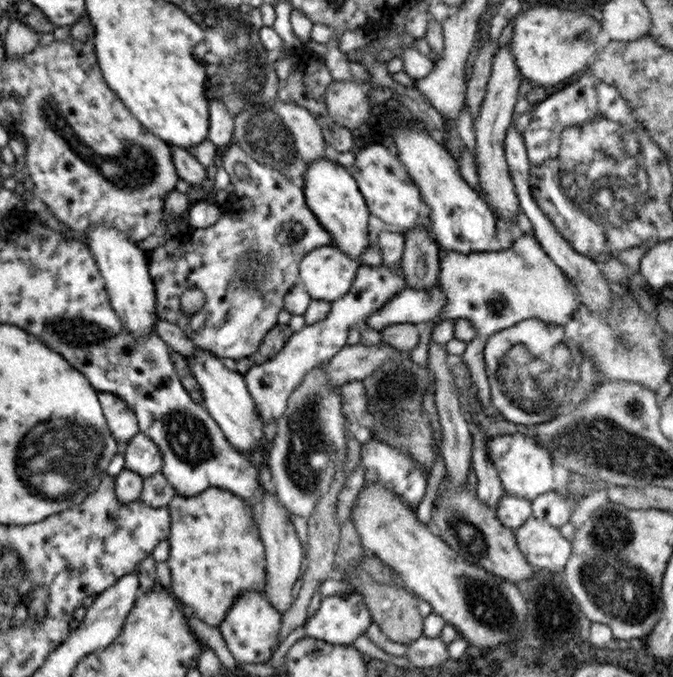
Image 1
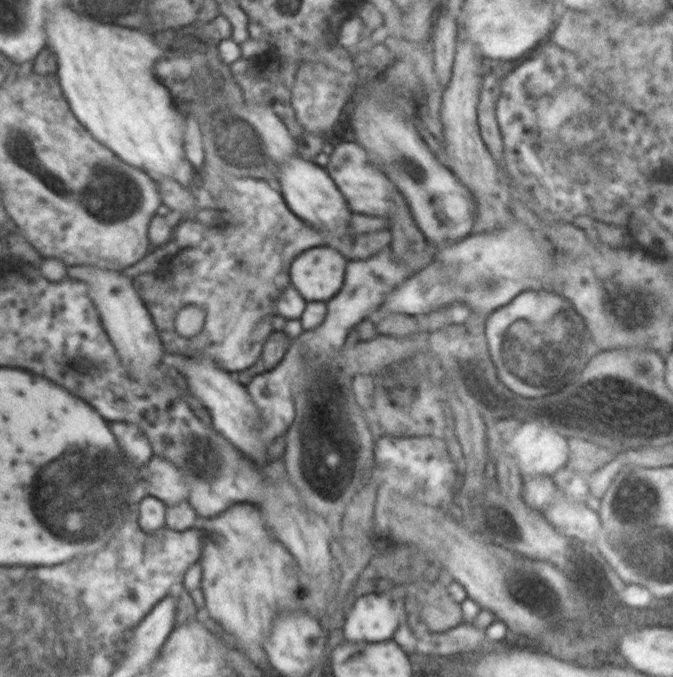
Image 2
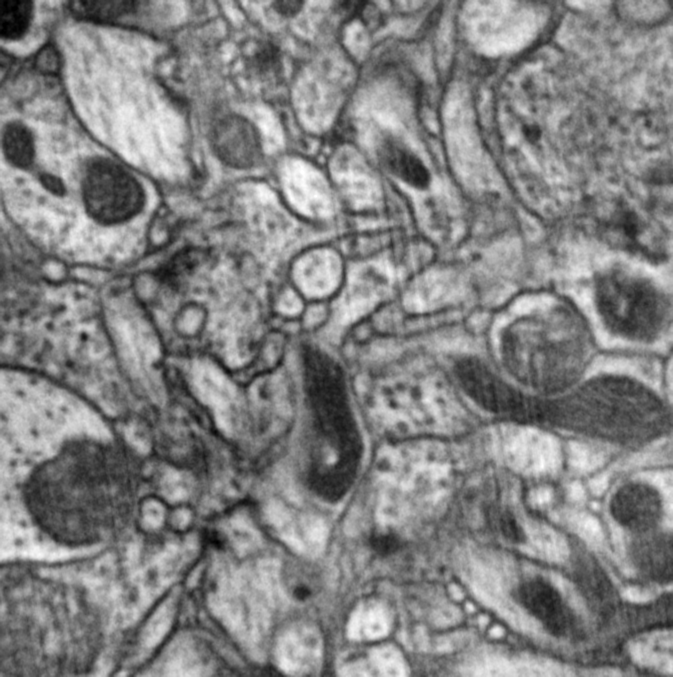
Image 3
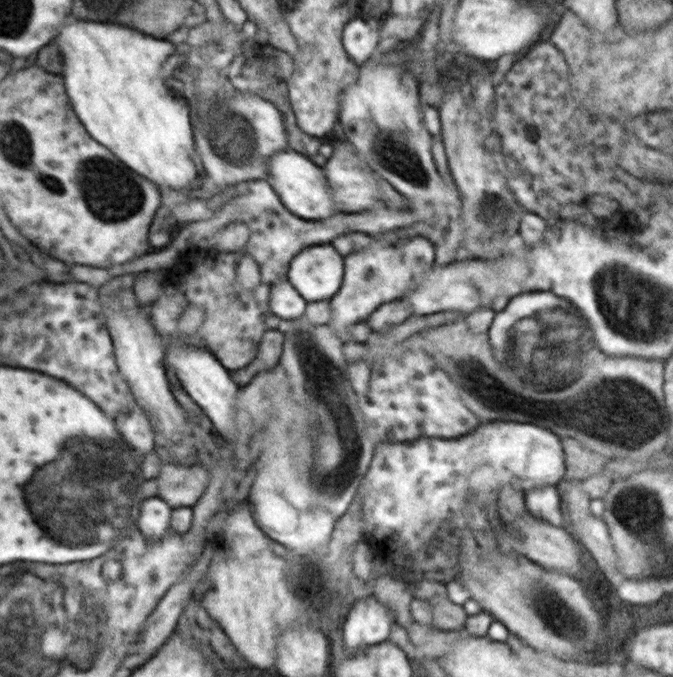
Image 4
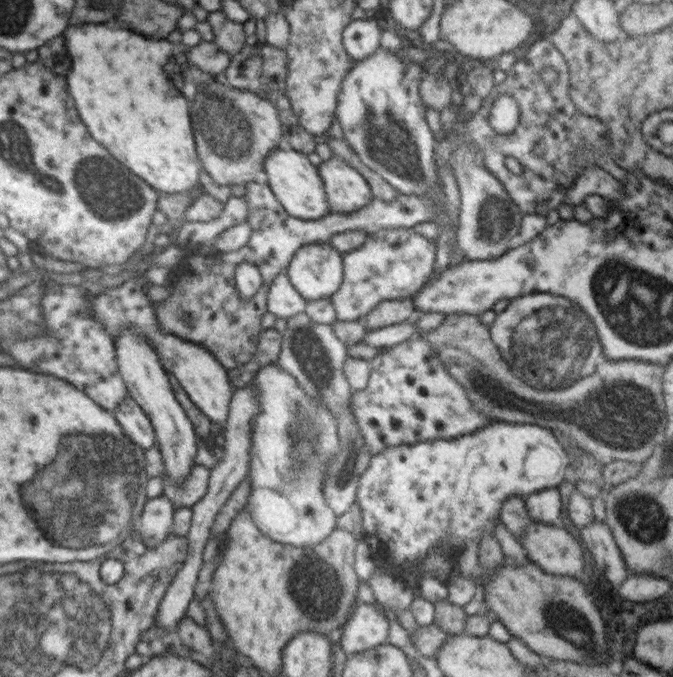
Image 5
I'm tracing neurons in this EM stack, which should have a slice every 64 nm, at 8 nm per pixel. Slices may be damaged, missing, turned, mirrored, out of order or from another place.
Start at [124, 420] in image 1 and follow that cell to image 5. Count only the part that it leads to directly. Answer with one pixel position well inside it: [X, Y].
[138, 427]

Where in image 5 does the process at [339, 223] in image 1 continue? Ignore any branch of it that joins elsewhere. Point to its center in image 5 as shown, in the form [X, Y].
[296, 182]

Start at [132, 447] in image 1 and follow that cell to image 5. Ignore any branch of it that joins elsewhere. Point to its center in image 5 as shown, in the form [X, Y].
[196, 486]

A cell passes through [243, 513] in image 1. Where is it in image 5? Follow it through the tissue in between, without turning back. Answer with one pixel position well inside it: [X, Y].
[265, 593]

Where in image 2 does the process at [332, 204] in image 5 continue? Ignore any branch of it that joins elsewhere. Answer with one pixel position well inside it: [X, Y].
[368, 191]

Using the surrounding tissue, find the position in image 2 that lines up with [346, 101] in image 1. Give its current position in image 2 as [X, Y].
[314, 102]

